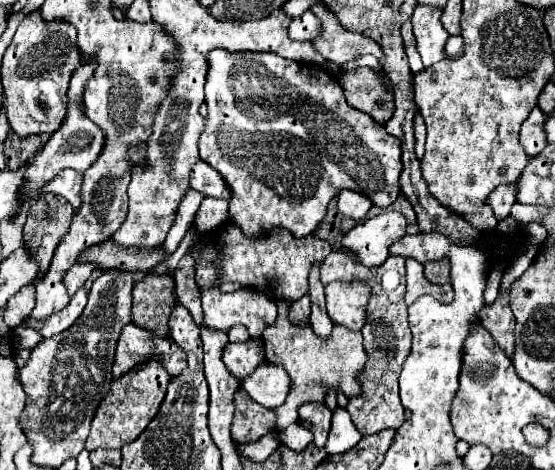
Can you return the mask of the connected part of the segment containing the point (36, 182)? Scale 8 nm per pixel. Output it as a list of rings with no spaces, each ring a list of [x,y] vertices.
[[[90,63],[80,65],[78,71],[74,71],[74,77],[70,79],[70,89],[68,89],[68,99],[70,99],[68,115],[66,115],[62,127],[48,139],[48,143],[44,143],[40,153],[36,153],[32,157],[32,163],[28,165],[28,177],[26,177],[26,185],[24,185],[24,193],[22,193],[22,205],[20,205],[18,213],[30,207],[32,199],[36,199],[36,195],[38,195],[38,189],[42,189],[42,185],[46,185],[46,181],[50,181],[60,169],[70,167],[70,169],[76,169],[76,171],[84,173],[90,165],[94,165],[98,153],[102,153],[104,143],[106,143],[106,135],[102,135],[102,129],[98,129],[98,125],[94,125],[78,109],[78,99],[82,97],[84,83],[92,75],[92,71],[94,71],[94,65],[90,65]]]

